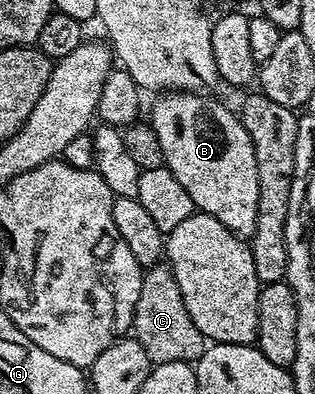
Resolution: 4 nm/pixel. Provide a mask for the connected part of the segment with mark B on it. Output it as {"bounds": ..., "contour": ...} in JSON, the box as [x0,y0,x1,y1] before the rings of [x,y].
{"bounds":[150,92,258,238],"contour":[[[194,92],[161,95],[157,99],[160,101],[152,108],[150,127],[162,146],[164,167],[172,171],[182,186],[186,186],[186,194],[190,194],[197,209],[218,218],[218,222],[235,236],[250,238],[258,222],[258,162],[254,158],[254,142],[250,142],[250,134],[239,115],[212,99],[216,98]]]}

